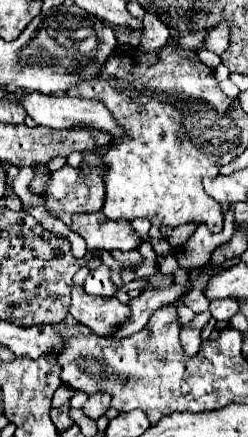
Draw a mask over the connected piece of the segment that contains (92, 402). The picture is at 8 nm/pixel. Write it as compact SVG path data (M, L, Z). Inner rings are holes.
M100 393L100 395L90 395L86 405L84 405L84 415L88 415L90 419L98 419L102 417L110 407L110 399L108 399L108 393Z

